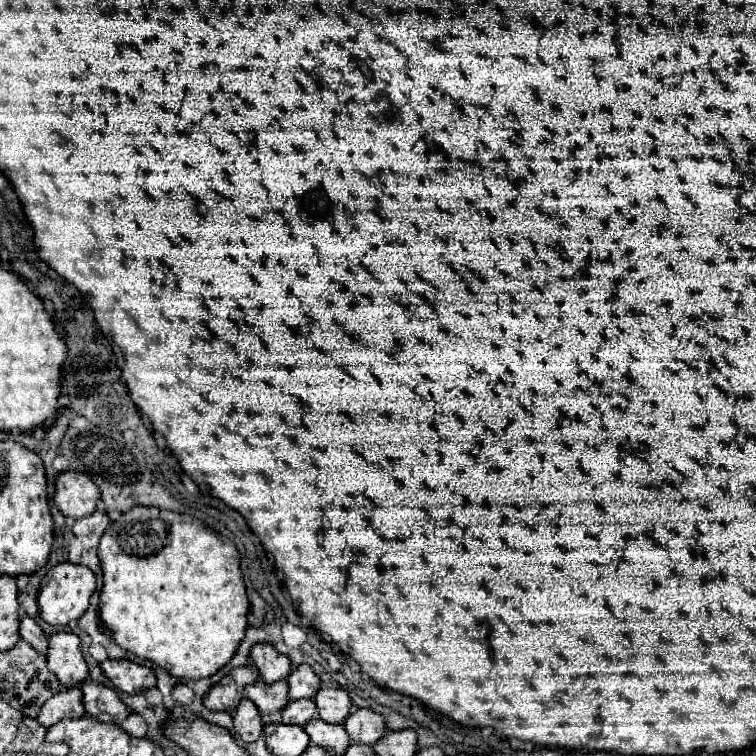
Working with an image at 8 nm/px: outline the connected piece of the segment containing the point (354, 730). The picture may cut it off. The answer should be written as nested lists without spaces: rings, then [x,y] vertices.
[[[368,708],[366,710],[354,710],[350,714],[350,718],[346,718],[344,728],[354,742],[362,742],[362,744],[374,744],[386,732],[384,718]]]

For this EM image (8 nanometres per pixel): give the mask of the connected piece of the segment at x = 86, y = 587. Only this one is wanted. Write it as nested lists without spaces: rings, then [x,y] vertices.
[[[60,562],[56,564],[44,578],[42,590],[38,594],[38,608],[40,608],[40,618],[46,624],[52,626],[64,626],[68,622],[78,620],[86,610],[88,610],[88,600],[92,592],[96,590],[96,576],[82,564],[72,564],[72,562]]]

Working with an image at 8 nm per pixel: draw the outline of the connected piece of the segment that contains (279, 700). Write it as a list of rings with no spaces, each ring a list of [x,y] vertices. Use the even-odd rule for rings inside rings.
[[[262,680],[246,686],[244,696],[256,704],[262,714],[272,714],[288,704],[288,684],[284,680],[264,684]]]

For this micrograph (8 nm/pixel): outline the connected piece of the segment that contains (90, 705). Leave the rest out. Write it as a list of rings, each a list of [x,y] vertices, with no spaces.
[[[84,680],[78,688],[84,694],[82,702],[88,716],[94,716],[100,722],[120,724],[130,714],[128,706],[122,704],[114,688],[100,682],[92,682],[92,680]]]

